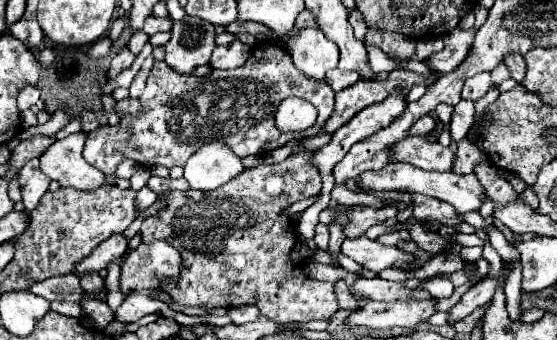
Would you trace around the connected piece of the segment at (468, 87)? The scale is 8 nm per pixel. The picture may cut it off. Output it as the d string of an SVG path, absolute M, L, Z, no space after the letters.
M478 73L474 77L470 77L464 83L462 89L462 99L470 99L470 101L478 101L482 95L486 95L486 91L492 87L492 79L490 73Z

